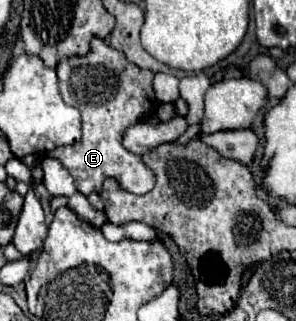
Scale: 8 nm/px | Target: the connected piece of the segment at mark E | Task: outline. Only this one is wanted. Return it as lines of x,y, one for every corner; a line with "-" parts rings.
92,38
90,52
84,56
62,58
56,66
60,92
66,104
74,106
82,114
82,140
74,146
60,146
48,152
48,156
62,162
62,166
74,176
76,188
88,196
102,190
106,176
116,178
122,188
134,194
146,194
154,188
154,174
142,164
142,158
122,148
122,132
142,120
144,114
156,110
158,102
152,90
152,70
142,70
132,64
122,50
108,46
100,38

